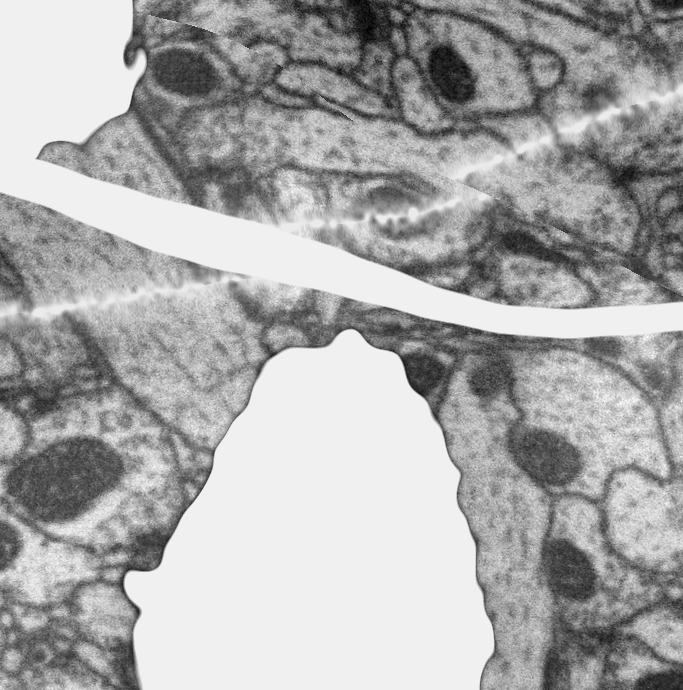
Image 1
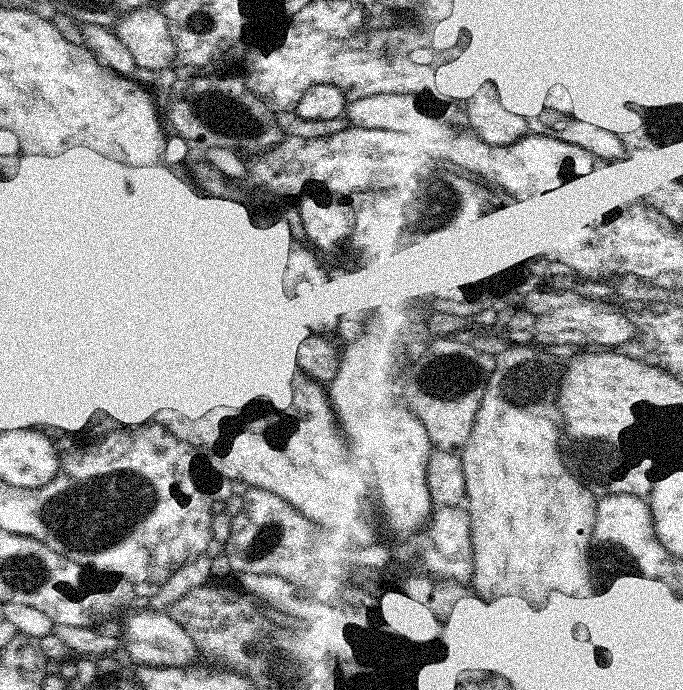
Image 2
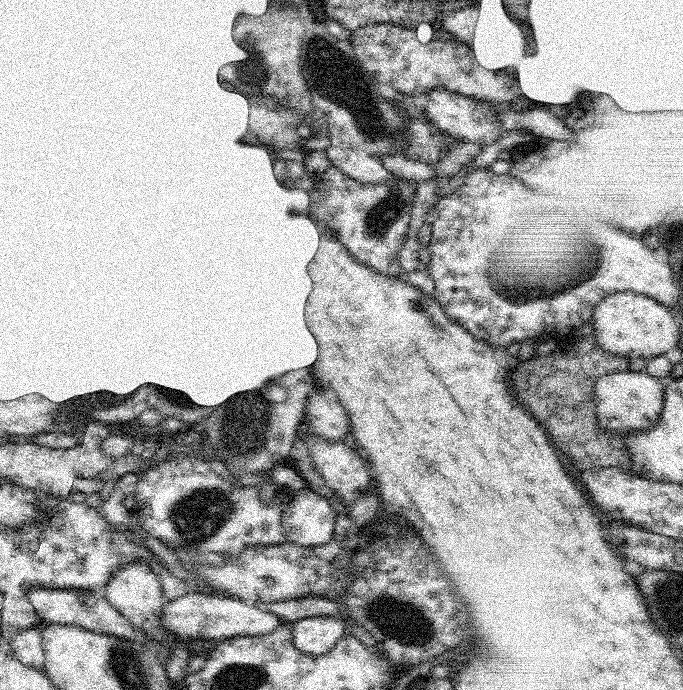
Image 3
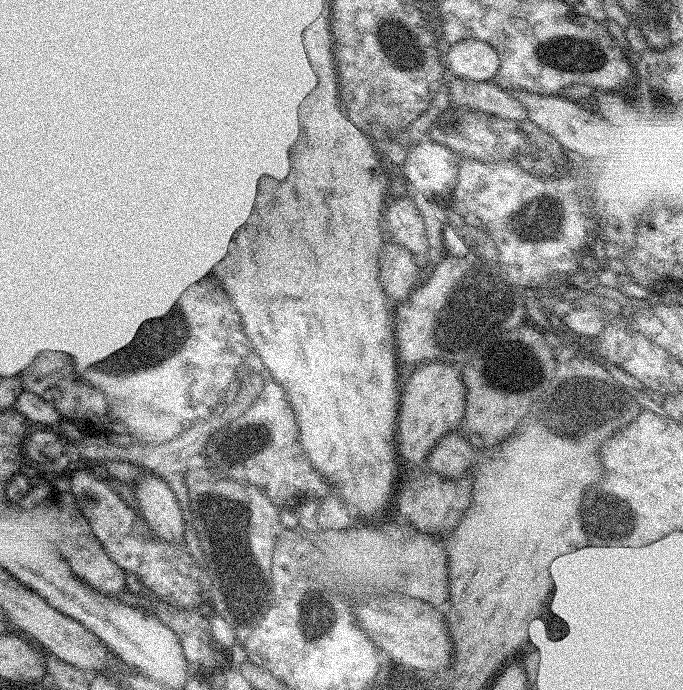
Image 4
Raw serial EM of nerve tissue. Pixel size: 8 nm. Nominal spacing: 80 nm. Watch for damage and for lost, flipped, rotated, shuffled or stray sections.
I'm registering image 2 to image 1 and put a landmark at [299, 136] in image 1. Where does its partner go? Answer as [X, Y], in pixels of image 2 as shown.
[328, 162]

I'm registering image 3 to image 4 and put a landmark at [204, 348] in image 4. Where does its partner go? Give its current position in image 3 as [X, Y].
[471, 269]

